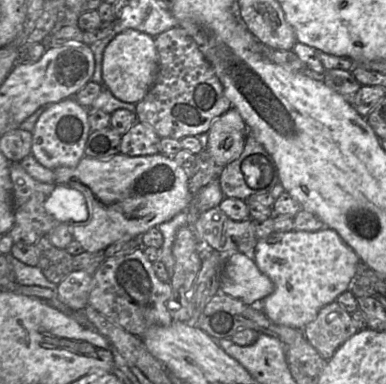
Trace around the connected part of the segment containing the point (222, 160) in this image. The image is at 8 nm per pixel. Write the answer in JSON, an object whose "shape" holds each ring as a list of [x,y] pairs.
{"shape":[[[231,107],[212,123],[206,151],[214,163],[226,166],[242,154],[246,137],[247,125],[240,113]]]}

